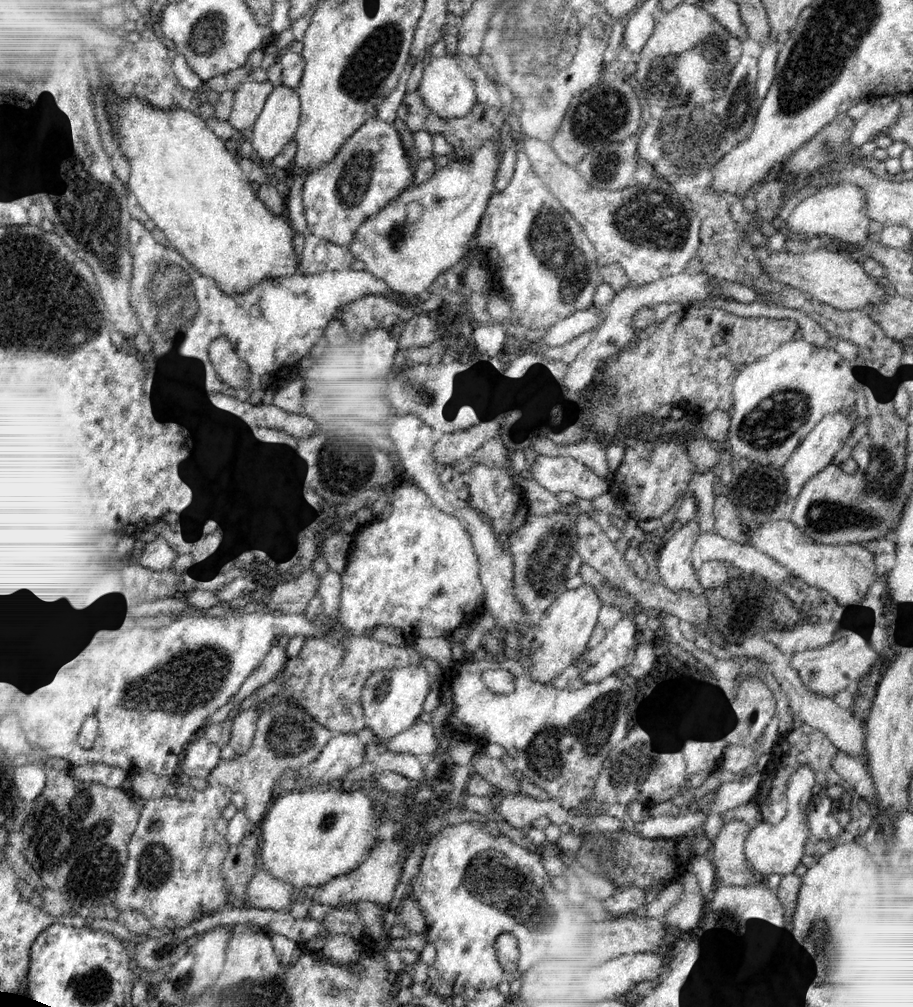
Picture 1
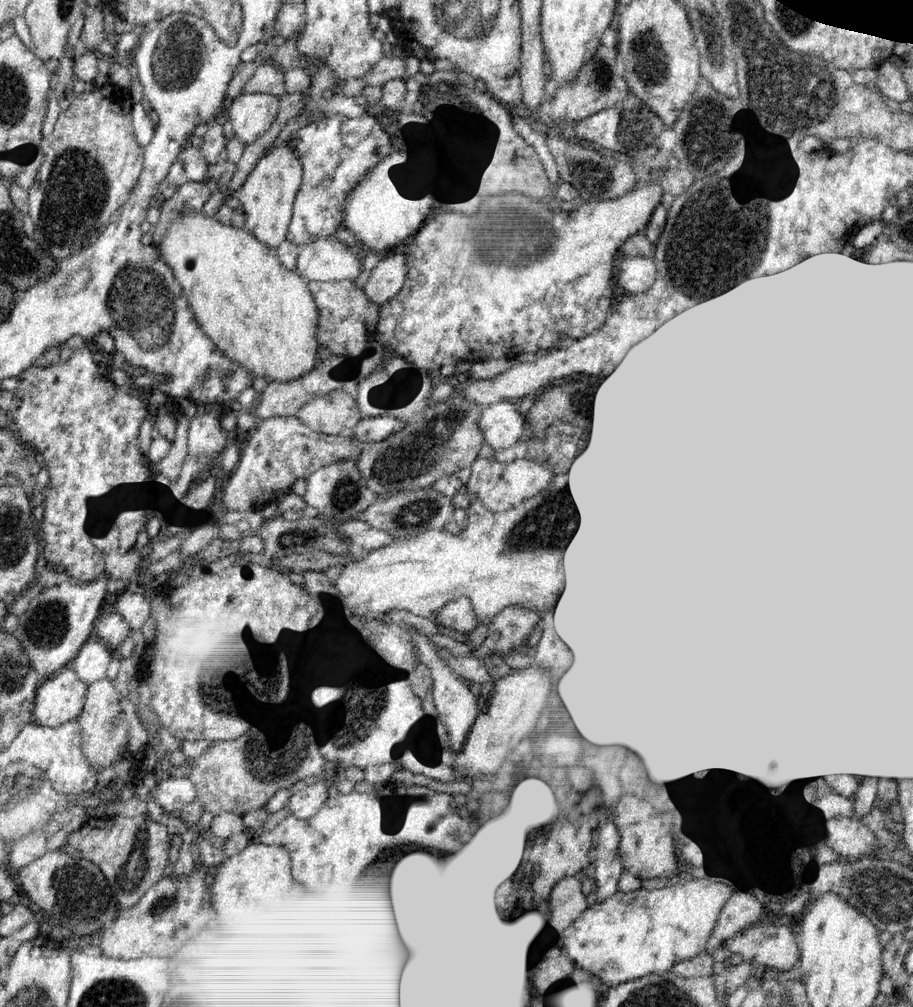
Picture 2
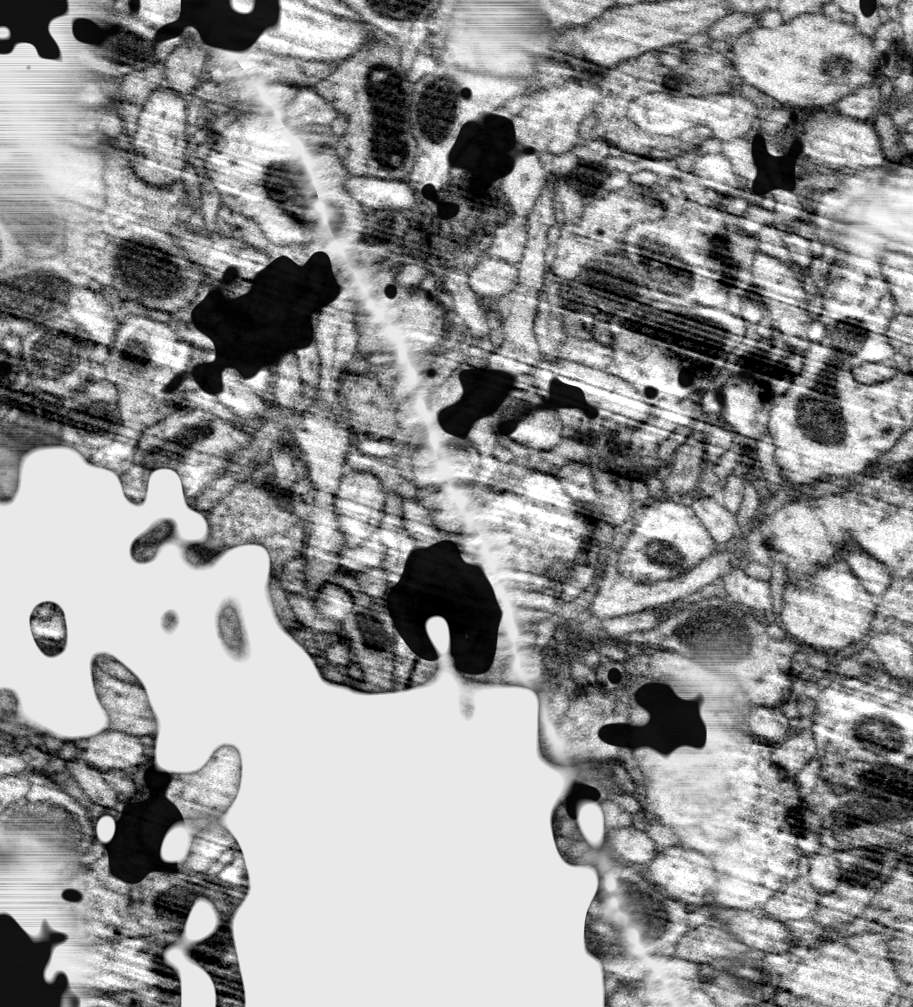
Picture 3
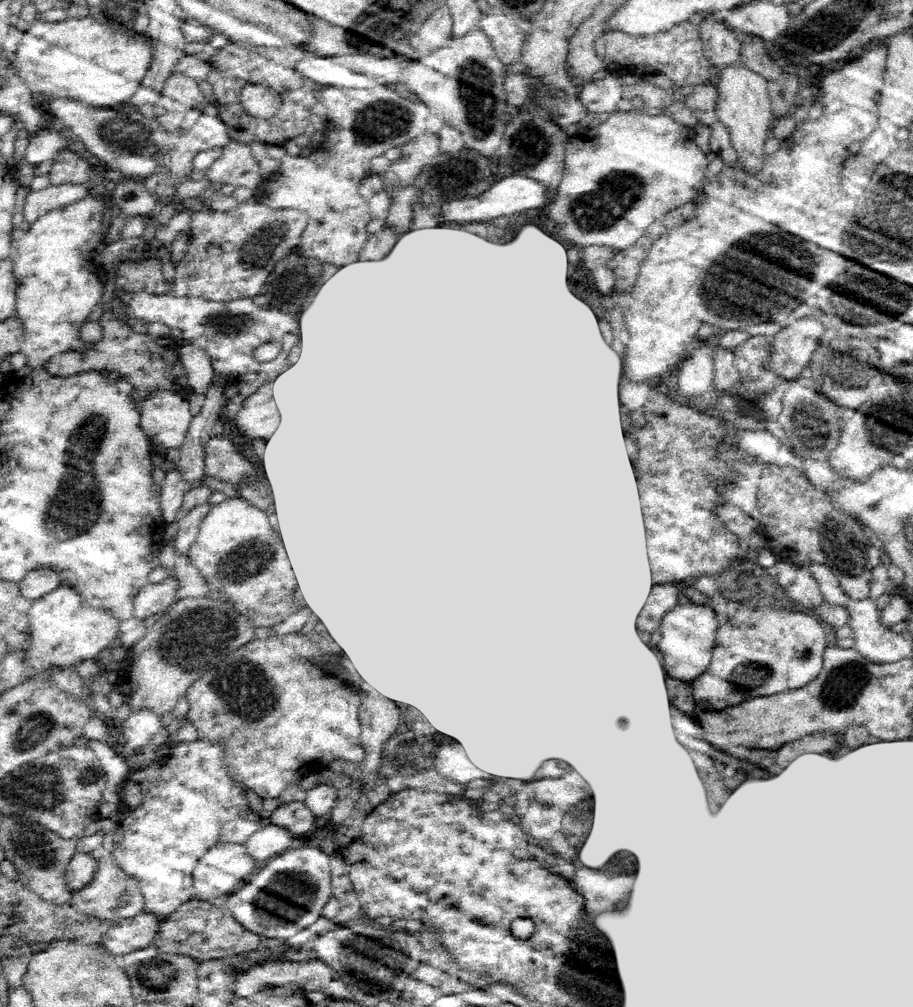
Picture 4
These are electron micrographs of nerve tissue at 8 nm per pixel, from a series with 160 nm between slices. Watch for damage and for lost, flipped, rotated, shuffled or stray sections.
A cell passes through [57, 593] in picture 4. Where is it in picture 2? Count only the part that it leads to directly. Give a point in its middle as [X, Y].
[250, 890]

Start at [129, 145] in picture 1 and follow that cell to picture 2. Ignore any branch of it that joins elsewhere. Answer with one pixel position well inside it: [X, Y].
[260, 315]

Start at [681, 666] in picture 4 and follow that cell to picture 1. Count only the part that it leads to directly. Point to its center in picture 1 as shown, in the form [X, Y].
[408, 243]

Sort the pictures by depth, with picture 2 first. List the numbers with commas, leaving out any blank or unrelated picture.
2, 4, 3, 1

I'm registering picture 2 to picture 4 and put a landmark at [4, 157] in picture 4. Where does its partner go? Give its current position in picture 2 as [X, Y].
[742, 996]

